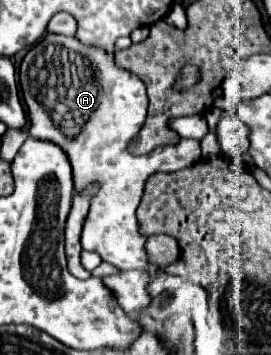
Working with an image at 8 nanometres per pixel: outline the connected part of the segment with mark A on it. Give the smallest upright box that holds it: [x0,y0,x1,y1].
[19,32,201,296]

